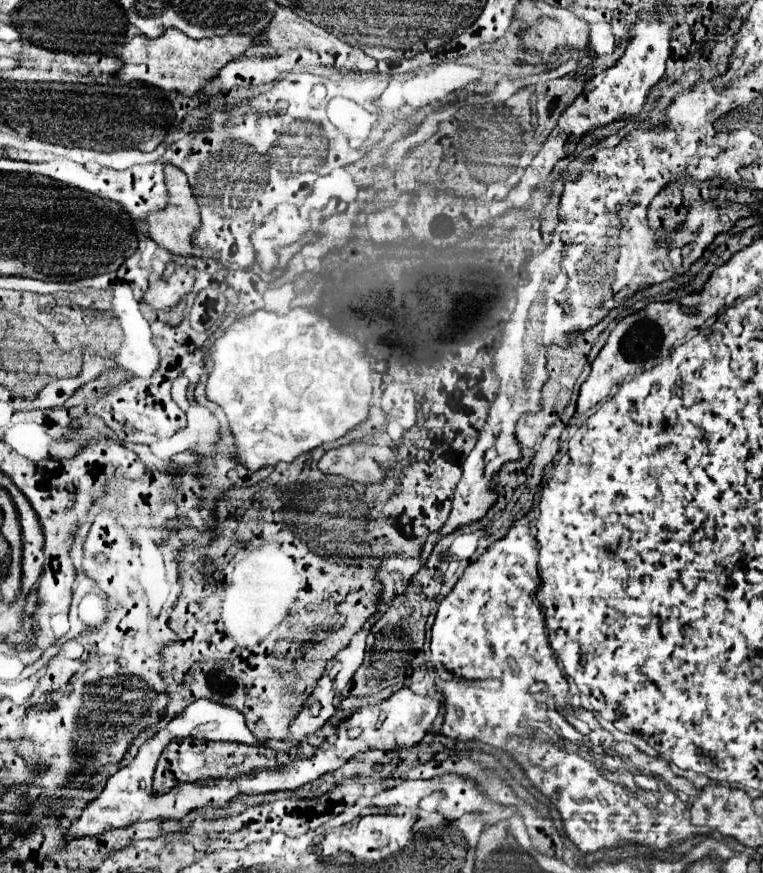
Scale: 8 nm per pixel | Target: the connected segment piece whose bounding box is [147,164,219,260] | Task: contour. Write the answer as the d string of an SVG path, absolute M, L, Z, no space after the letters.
M167 164L165 166L165 178L167 178L167 188L169 188L169 206L163 210L163 212L155 212L155 216L149 216L147 218L147 224L149 224L149 236L163 248L167 248L169 252L173 254L179 254L179 256L197 256L197 258L213 258L213 260L219 260L217 252L213 248L201 248L195 244L193 240L193 234L197 232L199 228L199 206L195 202L195 196L193 196L193 190L187 182L187 176Z

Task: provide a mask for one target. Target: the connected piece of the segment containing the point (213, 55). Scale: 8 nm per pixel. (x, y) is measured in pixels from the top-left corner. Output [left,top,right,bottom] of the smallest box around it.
[119,30,261,96]

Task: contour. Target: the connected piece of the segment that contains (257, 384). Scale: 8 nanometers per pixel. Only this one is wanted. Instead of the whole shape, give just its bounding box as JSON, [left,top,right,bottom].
[207,308,373,472]

